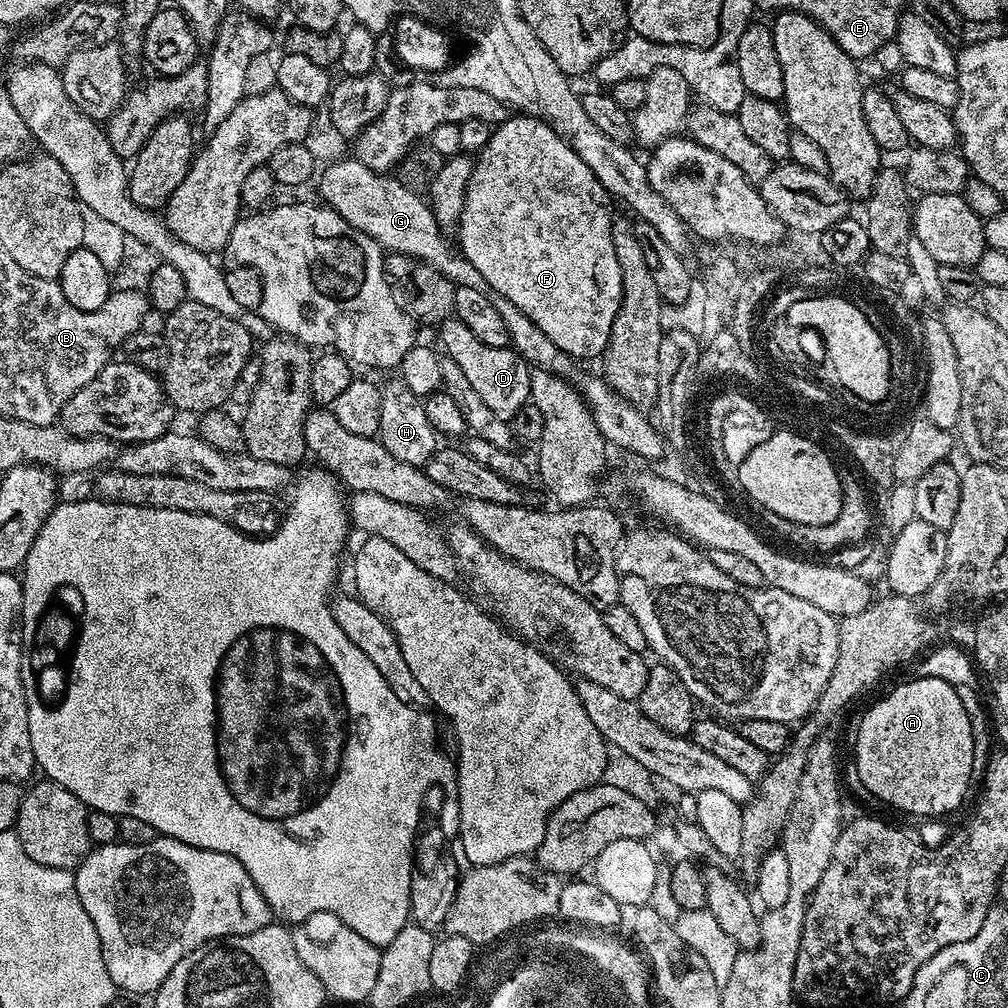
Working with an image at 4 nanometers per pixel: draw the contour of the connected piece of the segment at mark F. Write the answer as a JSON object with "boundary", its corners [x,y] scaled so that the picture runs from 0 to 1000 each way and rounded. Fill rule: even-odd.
{"boundary":[[[519,113],[505,114],[502,121],[491,124],[487,128],[488,136],[484,139],[484,144],[477,149],[476,155],[471,160],[471,167],[468,176],[464,181],[464,191],[461,192],[461,206],[458,208],[454,233],[456,232],[455,249],[478,272],[480,282],[483,283],[489,291],[506,296],[518,312],[522,312],[554,343],[562,352],[578,359],[586,353],[591,355],[598,354],[599,344],[603,341],[605,327],[609,323],[609,315],[615,307],[617,300],[617,268],[613,264],[613,252],[609,252],[609,236],[607,235],[607,220],[609,211],[607,211],[608,199],[603,193],[603,189],[589,177],[585,165],[569,153],[569,149],[539,119],[534,119],[530,115],[521,115]]]}

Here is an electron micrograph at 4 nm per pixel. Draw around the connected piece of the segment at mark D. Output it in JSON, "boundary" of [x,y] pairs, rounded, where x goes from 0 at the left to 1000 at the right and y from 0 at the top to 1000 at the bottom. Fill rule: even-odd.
{"boundary":[[[445,315],[435,322],[437,337],[440,340],[439,350],[450,359],[454,359],[454,364],[458,366],[458,371],[462,371],[462,376],[466,378],[466,383],[470,383],[470,388],[494,415],[507,418],[508,413],[514,406],[525,400],[528,391],[528,370],[523,357],[519,357],[513,351],[512,346],[505,343],[495,345],[486,343],[472,334],[458,318]]]}

